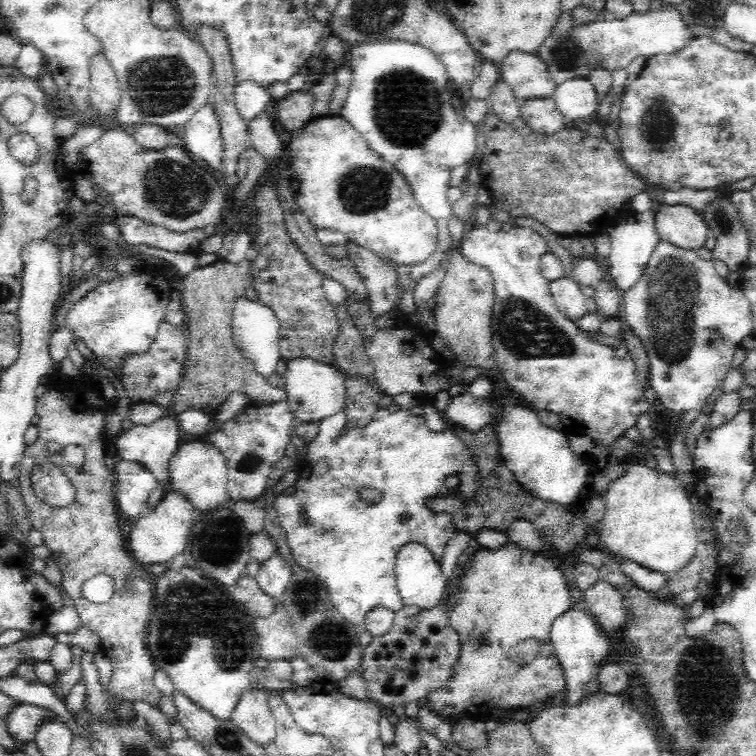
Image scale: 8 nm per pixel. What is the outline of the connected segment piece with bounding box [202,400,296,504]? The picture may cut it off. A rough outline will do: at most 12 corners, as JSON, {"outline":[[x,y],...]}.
{"outline":[[286,400],[246,408],[204,444],[226,460],[228,494],[254,504],[286,456]]}

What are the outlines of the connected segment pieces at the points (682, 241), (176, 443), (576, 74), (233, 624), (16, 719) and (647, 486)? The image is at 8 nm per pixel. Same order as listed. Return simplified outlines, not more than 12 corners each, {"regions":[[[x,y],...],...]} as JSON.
{"regions":[[[658,206],[664,242],[704,248],[710,226],[692,206]],[[174,416],[122,430],[116,460],[152,470],[162,490],[180,450]],[[562,6],[534,56],[558,88],[690,36],[676,8],[580,24]],[[190,566],[156,578],[146,646],[220,720],[256,690],[246,612]],[[22,704],[12,712],[16,738],[34,740],[40,726],[60,722],[54,710]],[[630,466],[598,534],[616,560],[672,576],[698,554],[692,496]]]}

